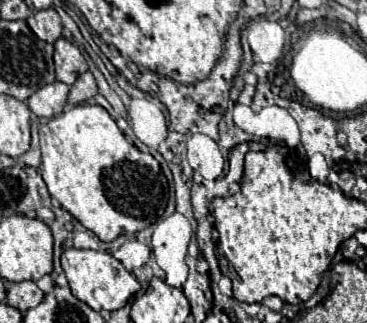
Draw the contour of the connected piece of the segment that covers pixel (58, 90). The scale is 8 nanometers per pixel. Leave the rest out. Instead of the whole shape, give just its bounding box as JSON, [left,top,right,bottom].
[27,81,69,119]

